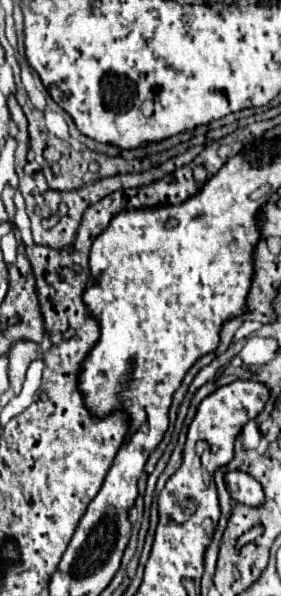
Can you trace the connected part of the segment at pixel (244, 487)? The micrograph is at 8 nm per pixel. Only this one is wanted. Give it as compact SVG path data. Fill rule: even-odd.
M227 471L225 483L227 483L227 491L237 503L253 505L253 507L263 503L263 487L249 473Z

